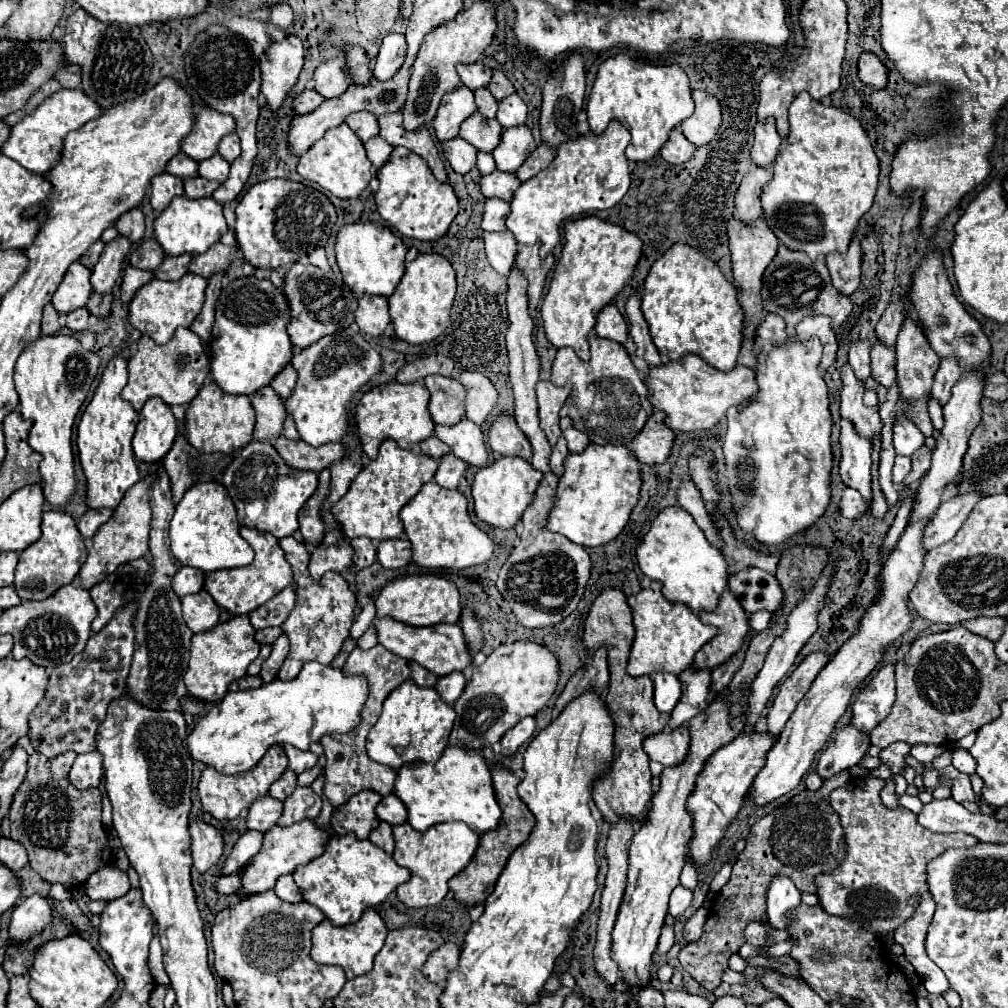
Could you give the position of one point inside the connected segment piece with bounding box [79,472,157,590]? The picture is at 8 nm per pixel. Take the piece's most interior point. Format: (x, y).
(125, 536)

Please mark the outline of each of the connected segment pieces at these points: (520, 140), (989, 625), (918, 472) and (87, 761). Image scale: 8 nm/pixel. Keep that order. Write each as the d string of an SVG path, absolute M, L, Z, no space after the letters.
M517 126L515 130L503 130L501 144L493 152L497 170L517 172L517 168L527 160L527 156L535 148L537 142L533 140L533 134L527 126Z
M973 618L973 620L967 620L963 626L967 630L971 630L973 634L979 634L983 638L997 642L1001 638L1007 622L1005 622L1005 618Z
M919 448L913 456L911 456L911 462L913 462L913 468L911 468L911 474L907 476L907 482L905 484L913 484L915 480L919 480L931 466L931 450L929 448Z
M97 750L89 752L89 754L79 754L69 772L71 784L79 786L79 790L97 788L99 782L103 780L99 770L103 770L103 764L101 764L101 754Z

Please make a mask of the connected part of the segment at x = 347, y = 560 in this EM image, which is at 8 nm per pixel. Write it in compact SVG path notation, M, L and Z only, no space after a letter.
M327 530L323 542L315 548L309 562L313 580L319 580L325 572L343 572L353 564L353 546L339 530Z

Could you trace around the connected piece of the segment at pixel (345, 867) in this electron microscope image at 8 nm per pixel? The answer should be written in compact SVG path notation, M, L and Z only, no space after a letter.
M345 834L331 836L325 846L325 852L319 858L297 868L293 876L281 876L273 890L283 902L299 904L301 900L305 900L317 906L335 926L345 926L357 922L365 908L385 902L389 894L395 892L395 888L409 878L411 870L399 866L387 852L379 850L379 846L369 840L359 840L355 838L355 834Z

